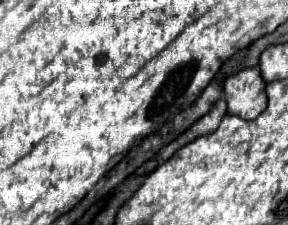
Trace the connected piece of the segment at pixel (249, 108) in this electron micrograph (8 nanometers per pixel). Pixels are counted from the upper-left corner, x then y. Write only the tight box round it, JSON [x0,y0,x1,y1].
[224,68,268,120]

